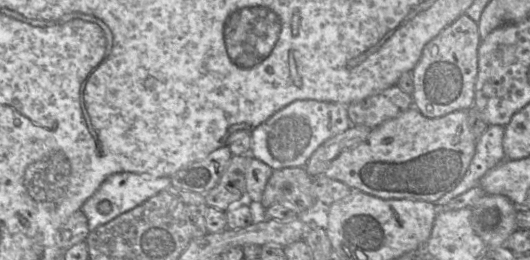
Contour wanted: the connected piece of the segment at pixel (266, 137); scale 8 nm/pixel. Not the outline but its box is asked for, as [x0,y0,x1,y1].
[251,99,351,170]

